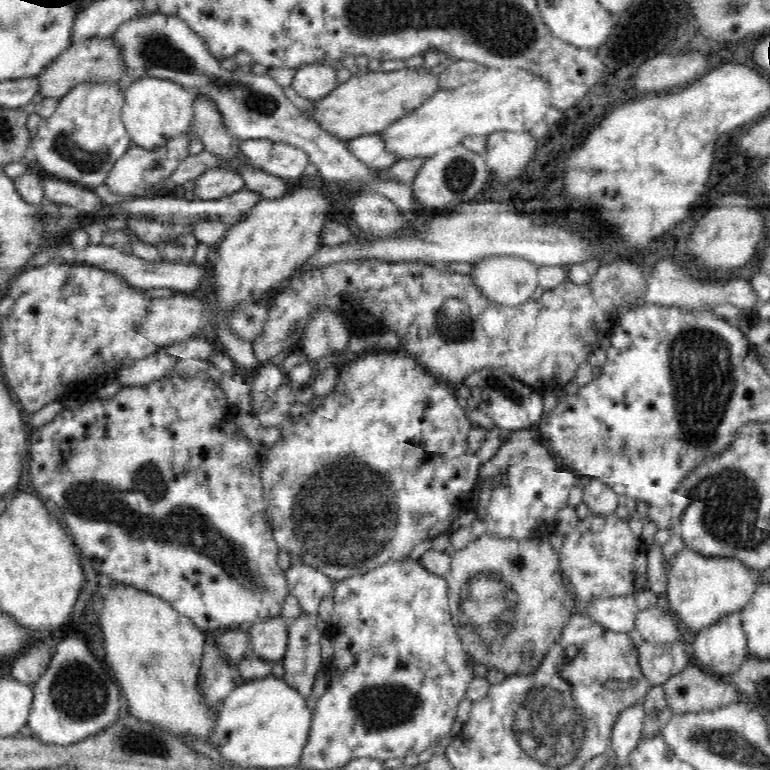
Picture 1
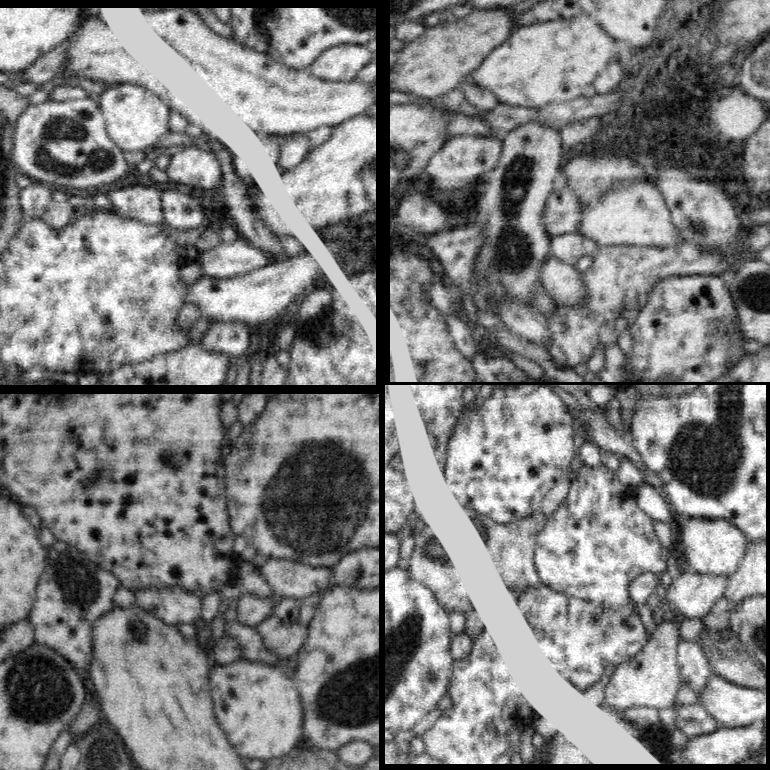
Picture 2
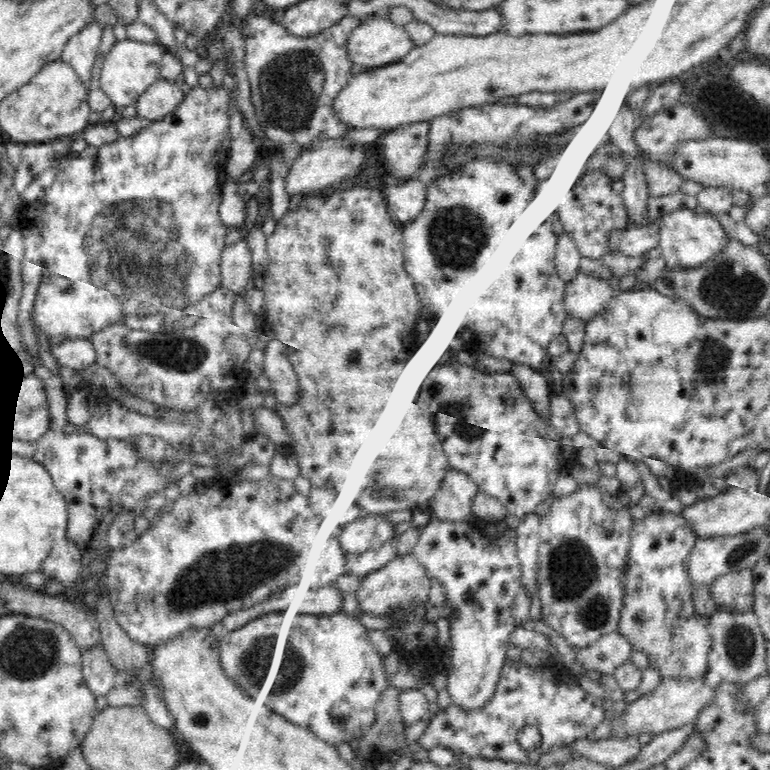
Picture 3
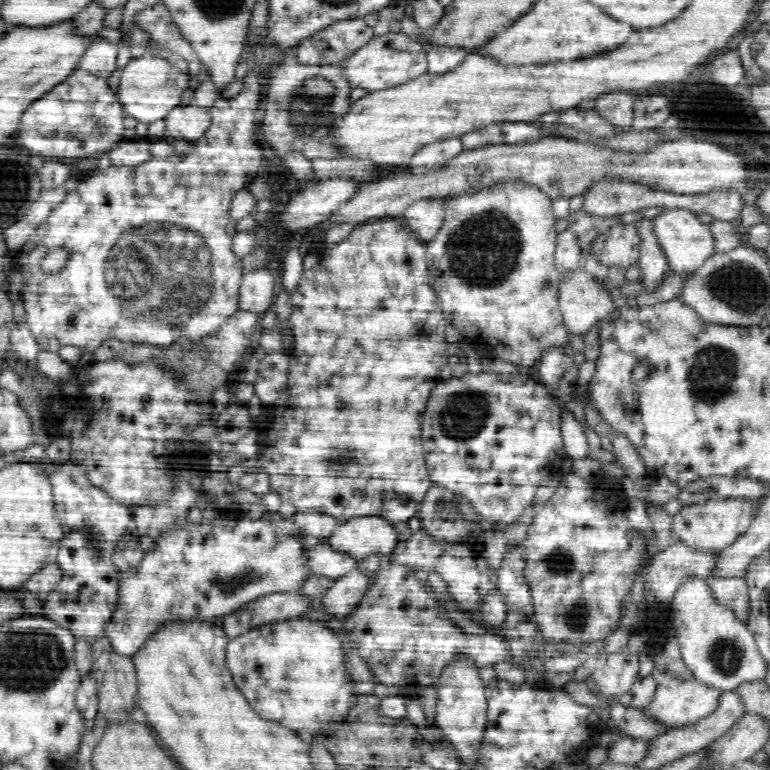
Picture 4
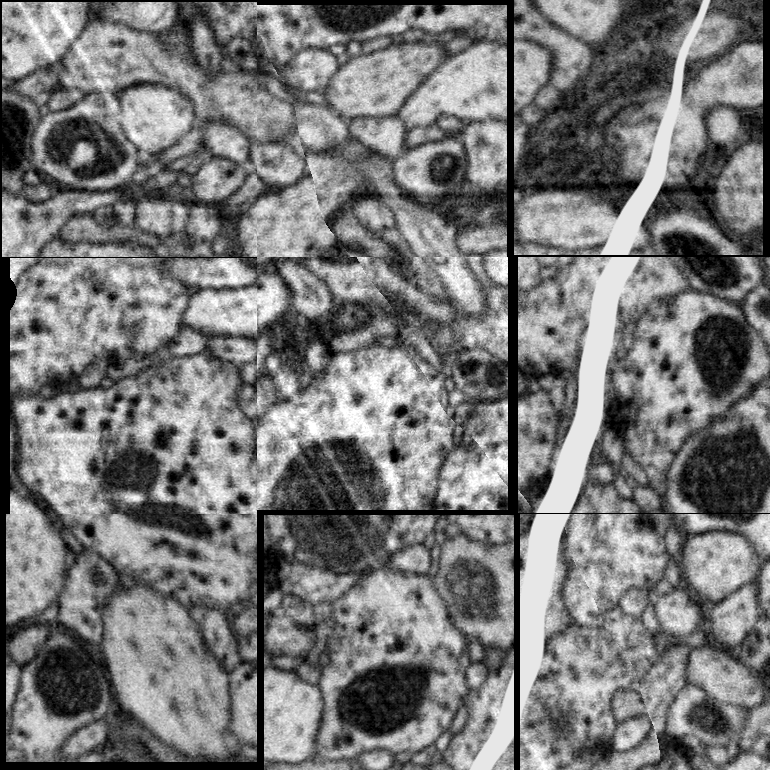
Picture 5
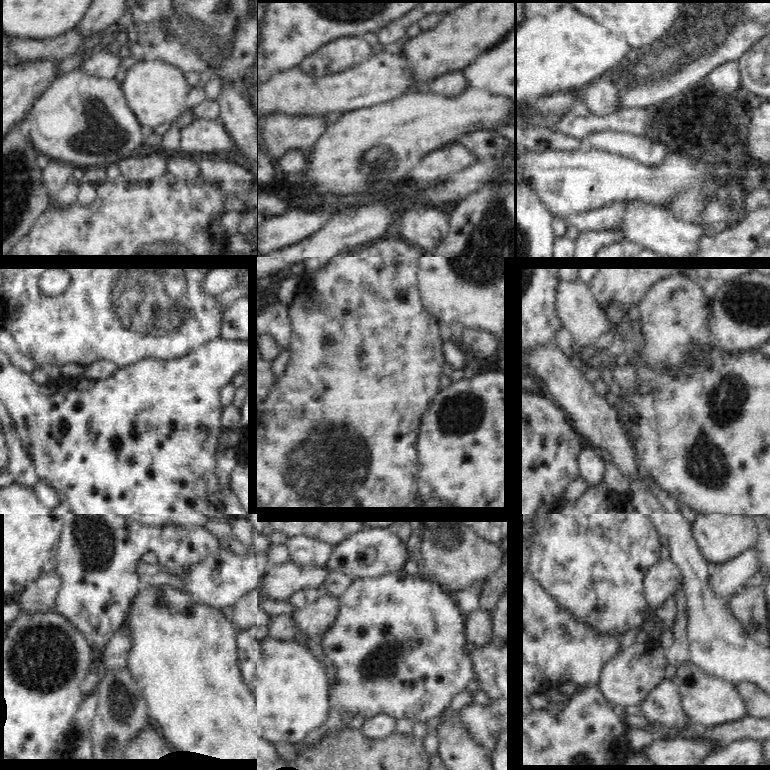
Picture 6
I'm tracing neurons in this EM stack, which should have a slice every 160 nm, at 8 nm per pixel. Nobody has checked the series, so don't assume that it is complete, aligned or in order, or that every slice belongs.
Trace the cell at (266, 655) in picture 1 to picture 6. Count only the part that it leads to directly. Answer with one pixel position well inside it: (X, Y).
(313, 621)

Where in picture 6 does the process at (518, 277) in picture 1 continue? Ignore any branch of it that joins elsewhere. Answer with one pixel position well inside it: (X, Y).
(580, 313)

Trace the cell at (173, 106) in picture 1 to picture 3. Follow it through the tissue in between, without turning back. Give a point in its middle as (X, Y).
(131, 67)

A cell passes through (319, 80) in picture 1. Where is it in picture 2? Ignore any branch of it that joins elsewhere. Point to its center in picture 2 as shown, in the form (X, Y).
(344, 62)

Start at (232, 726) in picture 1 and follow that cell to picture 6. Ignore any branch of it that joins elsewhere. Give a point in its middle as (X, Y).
(283, 691)

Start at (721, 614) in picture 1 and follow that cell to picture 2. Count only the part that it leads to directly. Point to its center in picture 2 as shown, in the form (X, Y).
(713, 547)

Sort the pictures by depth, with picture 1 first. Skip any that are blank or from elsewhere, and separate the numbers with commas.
1, 5, 2, 6, 4, 3

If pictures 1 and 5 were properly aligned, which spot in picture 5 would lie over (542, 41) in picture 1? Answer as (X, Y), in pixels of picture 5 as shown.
(527, 28)

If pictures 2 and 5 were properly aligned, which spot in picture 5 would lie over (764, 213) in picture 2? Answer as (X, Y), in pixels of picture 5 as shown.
(750, 213)

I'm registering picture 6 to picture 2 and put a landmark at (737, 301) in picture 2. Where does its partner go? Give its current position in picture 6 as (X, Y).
(732, 322)

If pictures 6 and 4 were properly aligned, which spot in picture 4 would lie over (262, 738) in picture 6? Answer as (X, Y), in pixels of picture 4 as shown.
(269, 730)

